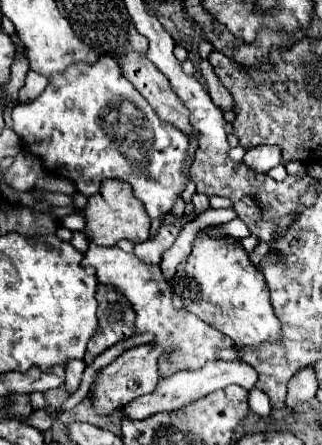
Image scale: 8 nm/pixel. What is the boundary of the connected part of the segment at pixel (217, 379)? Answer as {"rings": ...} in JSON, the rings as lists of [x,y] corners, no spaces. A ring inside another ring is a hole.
{"rings":[[[213,361],[213,363],[205,363],[205,367],[197,369],[197,371],[177,371],[177,375],[169,375],[169,379],[161,379],[157,389],[153,393],[147,393],[147,395],[141,395],[137,399],[133,399],[133,403],[127,403],[125,407],[119,409],[121,417],[129,415],[129,419],[145,419],[149,415],[155,415],[155,413],[161,413],[161,411],[175,411],[175,409],[181,409],[213,391],[219,391],[219,389],[225,389],[227,385],[239,385],[239,387],[245,387],[245,389],[253,389],[257,383],[257,371],[245,363],[245,361]]]}

